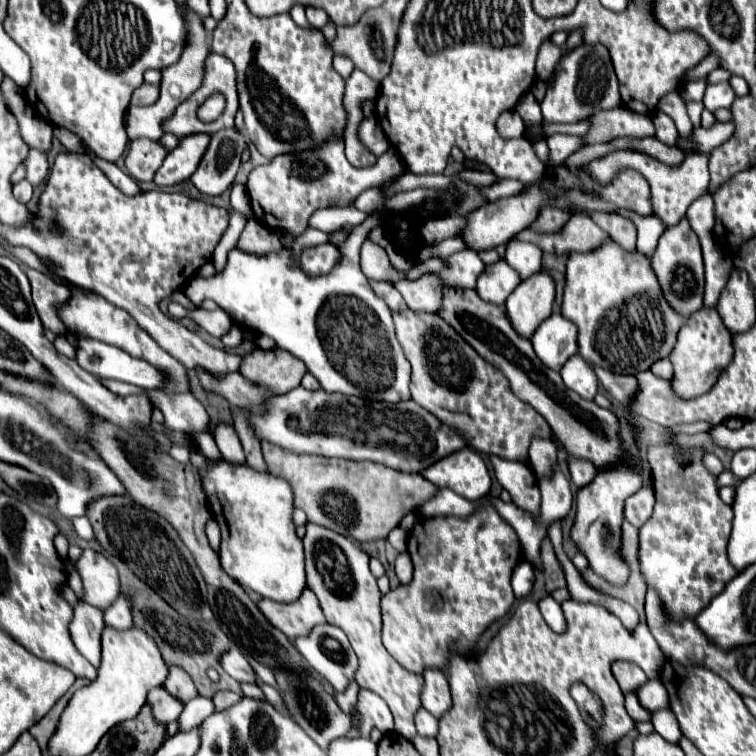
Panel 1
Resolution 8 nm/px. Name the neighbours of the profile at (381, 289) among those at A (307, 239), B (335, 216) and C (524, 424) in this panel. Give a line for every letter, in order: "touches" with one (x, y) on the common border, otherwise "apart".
A: apart
B: apart
C: touches (400, 309)

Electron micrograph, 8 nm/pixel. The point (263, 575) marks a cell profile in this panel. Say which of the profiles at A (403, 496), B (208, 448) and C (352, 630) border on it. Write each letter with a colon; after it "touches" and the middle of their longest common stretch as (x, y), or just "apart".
A: touches (287, 481)
B: touches (205, 456)
C: touches (304, 562)

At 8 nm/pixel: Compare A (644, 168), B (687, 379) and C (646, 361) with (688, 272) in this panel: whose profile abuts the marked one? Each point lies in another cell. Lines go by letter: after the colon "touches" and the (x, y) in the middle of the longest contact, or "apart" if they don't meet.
A: touches (677, 222)
B: touches (694, 312)
C: touches (662, 291)

